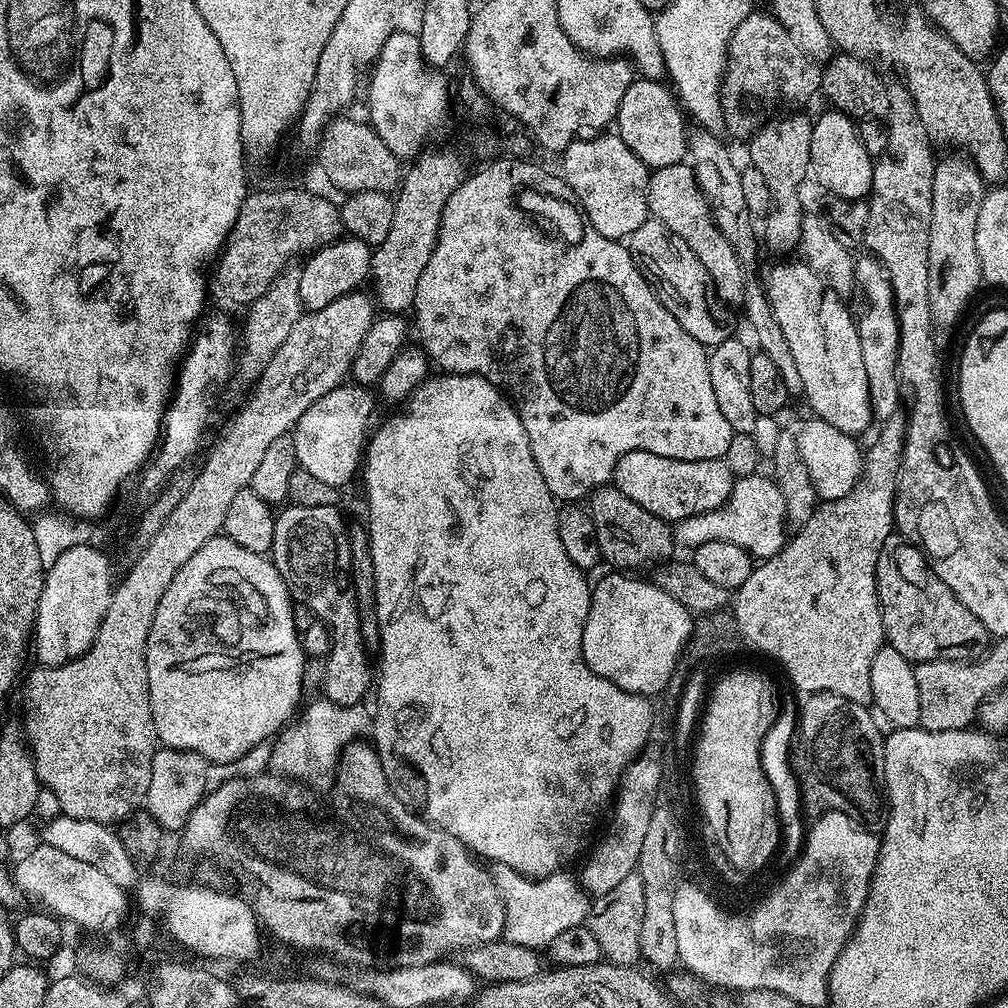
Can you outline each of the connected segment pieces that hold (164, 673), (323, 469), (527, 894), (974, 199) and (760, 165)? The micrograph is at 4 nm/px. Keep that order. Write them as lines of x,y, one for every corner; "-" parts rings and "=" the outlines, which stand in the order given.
223,534
206,541
191,558
174,574
174,582
162,594
162,602
158,602
158,610
154,614
154,622
150,626
150,634
144,651
146,674
148,675
148,697
152,707
152,721
156,731
156,739
163,747
181,748
202,754
213,764
230,763
255,747
267,741
285,727
297,715
300,704
300,687
304,684
304,662
306,655
301,644
301,633
296,632
296,620
292,617
294,601
288,595
288,588
272,565
267,555
251,552
238,542
=
343,384
335,387
318,398
305,414
299,418
296,426
293,428
292,437
295,442
295,456
297,465
314,478
319,478
323,483
329,483
330,486
343,489
351,480
352,476
357,475
366,439
368,436
368,420
374,408
374,398
365,385
=
491,863
488,871
505,904
505,937
515,945
540,950
546,948
564,930
573,929
587,921
592,900
579,887
573,875
571,877
561,870
533,878
511,870
505,863
=
965,155
940,156
934,170
934,190
930,206
930,250
928,251
928,294
930,298
930,314
933,329
952,328
956,319
964,312
968,299
982,285
980,263
978,262
978,246
974,246
974,230
978,220
978,210
984,201
986,182
981,179
980,171
976,169
=
780,116
769,124
761,123
747,141
751,167
762,170
762,178
766,178
766,187
770,189
770,210
762,220
762,240
776,248
795,249
800,242
806,215
806,209
800,205
800,187
810,176
812,125
813,121
804,116

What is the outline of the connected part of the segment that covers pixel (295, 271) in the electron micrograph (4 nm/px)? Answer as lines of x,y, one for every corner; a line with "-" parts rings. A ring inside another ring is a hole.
289,264
280,271
280,275
276,276
266,294
247,307
248,314
243,328
242,326
240,328
236,362
239,367
240,365
244,367
244,376
248,382
255,382
260,377
265,365
277,352
278,347
282,346
295,322
302,317
304,307
299,289
300,278
301,267

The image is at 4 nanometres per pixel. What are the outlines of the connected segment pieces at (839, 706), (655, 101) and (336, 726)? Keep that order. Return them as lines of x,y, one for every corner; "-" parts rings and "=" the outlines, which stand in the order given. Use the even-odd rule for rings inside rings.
813,692
805,700
808,701
804,706
802,704
798,712
798,779
803,811
812,818
824,812
841,812
874,833
883,833
884,823
888,820
884,787
884,736
875,718
868,713
865,705
850,702
838,694
=
633,79
632,85
622,94
622,102
616,111
615,131
642,158
649,169
674,166
685,159
688,150
689,129
684,128
685,113
667,83
659,80
=
317,698
308,709
305,707
271,741
271,767
282,771
297,771
299,773
309,773
319,768
328,768
341,741
358,741
359,738
369,735
370,712
369,709
367,712
364,707
363,703
332,704
329,700

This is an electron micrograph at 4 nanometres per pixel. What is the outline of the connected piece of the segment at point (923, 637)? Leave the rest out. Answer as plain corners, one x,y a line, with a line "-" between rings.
899,535
886,538
876,563
876,593
882,614
884,639
908,661
970,660
984,655
990,634
958,602
954,590
928,567
923,552

